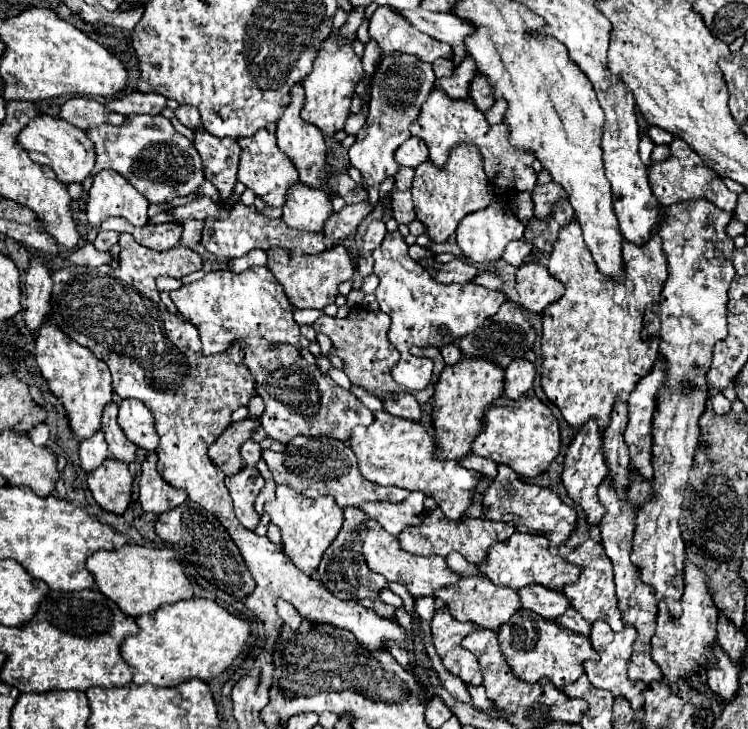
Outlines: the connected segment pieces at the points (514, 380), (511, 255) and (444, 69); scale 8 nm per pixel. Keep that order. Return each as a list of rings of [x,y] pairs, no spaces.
[[[517,360],[511,362],[505,368],[505,396],[509,400],[517,400],[521,394],[525,394],[533,386],[535,378],[535,368],[527,360]]]
[[[517,240],[517,242],[509,242],[509,246],[505,248],[505,254],[503,254],[503,260],[515,268],[519,268],[521,264],[527,262],[527,258],[531,256],[533,252],[533,244],[525,242],[525,240]]]
[[[441,58],[441,60],[433,62],[433,72],[435,72],[437,78],[449,76],[449,74],[453,74],[453,70],[455,70],[455,66],[453,66],[451,60],[443,60],[443,58]]]

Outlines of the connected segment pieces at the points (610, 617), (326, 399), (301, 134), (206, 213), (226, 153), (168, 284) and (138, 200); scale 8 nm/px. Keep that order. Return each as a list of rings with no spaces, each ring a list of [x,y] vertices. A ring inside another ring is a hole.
[[[589,538],[581,546],[577,546],[571,554],[567,554],[565,560],[581,568],[579,580],[573,586],[561,586],[561,594],[565,594],[565,598],[569,600],[569,606],[577,610],[587,622],[605,620],[613,632],[621,632],[623,622],[621,622],[621,612],[617,610],[617,596],[613,586],[613,564],[609,564],[609,558],[605,558],[605,550],[601,550],[601,544]]]
[[[247,338],[241,342],[241,352],[241,360],[255,378],[257,392],[265,404],[261,426],[273,440],[283,444],[295,436],[349,440],[353,426],[369,426],[373,422],[373,412],[365,404],[361,404],[349,390],[337,386],[315,364],[307,364],[293,344],[271,344],[261,342],[261,338]]]
[[[297,84],[293,86],[291,90],[291,104],[287,106],[283,118],[277,120],[277,146],[281,152],[285,152],[285,156],[293,162],[293,166],[297,168],[299,172],[299,180],[309,186],[309,188],[317,188],[317,190],[323,190],[325,194],[333,196],[333,190],[329,188],[327,180],[329,180],[329,166],[325,162],[327,158],[327,148],[325,148],[325,140],[323,140],[323,134],[317,132],[317,126],[305,122],[301,116],[299,116],[299,110],[303,106],[303,86]]]
[[[197,196],[197,198],[195,198],[193,202],[189,202],[189,204],[173,206],[173,208],[169,210],[169,214],[171,214],[171,218],[173,218],[177,224],[181,224],[181,222],[187,220],[187,218],[193,218],[193,220],[221,218],[217,204],[215,204],[211,198],[207,198],[207,196]]]
[[[203,126],[193,128],[195,138],[193,146],[199,150],[205,180],[209,180],[217,190],[221,200],[229,200],[233,196],[233,186],[237,182],[237,164],[241,148],[235,138],[215,138]],[[197,138],[203,138],[197,144]]]
[[[159,276],[159,278],[157,278],[157,288],[163,290],[163,292],[171,292],[171,290],[181,288],[181,280],[169,278],[169,276]]]
[[[103,170],[93,180],[85,212],[89,224],[95,228],[99,228],[101,222],[109,216],[121,216],[127,218],[127,222],[133,226],[145,226],[147,206],[149,202],[145,202],[145,196],[133,190],[133,186],[129,186],[121,174]]]

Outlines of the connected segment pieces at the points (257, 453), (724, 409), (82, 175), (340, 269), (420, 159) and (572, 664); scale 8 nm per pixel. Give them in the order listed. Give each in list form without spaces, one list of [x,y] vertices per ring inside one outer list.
[[[245,440],[241,444],[241,456],[247,466],[257,466],[257,462],[261,458],[261,446],[255,440]]]
[[[713,392],[709,402],[711,402],[711,408],[713,408],[715,414],[727,414],[727,412],[731,412],[731,402],[723,394],[719,394],[719,392]]]
[[[47,114],[35,116],[17,136],[17,142],[21,148],[25,148],[33,162],[49,166],[55,170],[57,178],[61,182],[83,182],[91,170],[93,170],[93,142],[85,136],[83,130],[77,130],[75,126],[69,126],[69,122],[61,118],[53,118]]]
[[[333,246],[321,254],[301,254],[301,250],[267,250],[267,268],[273,272],[277,282],[283,286],[287,300],[295,308],[317,308],[323,310],[327,304],[335,302],[337,286],[343,280],[349,280],[355,272],[349,252],[343,246]]]
[[[409,138],[405,144],[401,144],[397,148],[395,160],[399,162],[399,166],[415,168],[415,166],[419,166],[419,164],[429,160],[429,150],[427,150],[425,142],[421,142],[419,138]]]
[[[517,610],[505,624],[501,624],[497,636],[509,670],[515,678],[527,684],[547,678],[557,690],[563,690],[563,686],[575,682],[583,674],[581,666],[585,660],[597,660],[597,652],[589,646],[587,636],[575,634],[557,622],[537,618],[537,614],[529,614],[527,610]]]

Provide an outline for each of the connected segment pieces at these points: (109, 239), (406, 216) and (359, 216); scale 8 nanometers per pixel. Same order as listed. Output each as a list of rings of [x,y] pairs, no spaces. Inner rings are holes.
[[[99,230],[97,238],[93,240],[93,246],[97,250],[109,250],[113,244],[117,244],[119,240],[119,234],[113,234],[113,232],[105,232],[105,230]]]
[[[393,190],[389,200],[391,200],[393,218],[397,220],[397,224],[409,224],[415,218],[415,206],[413,206],[413,200],[411,200],[409,192]]]
[[[359,202],[359,204],[351,204],[345,206],[341,212],[335,212],[329,216],[329,220],[323,226],[323,234],[325,238],[339,242],[349,238],[351,234],[355,234],[359,222],[371,212],[371,204],[369,202]]]

